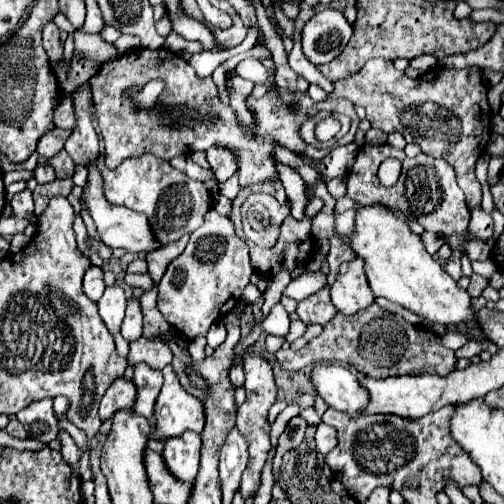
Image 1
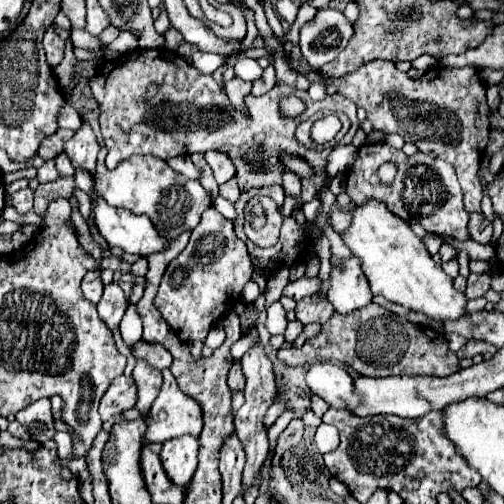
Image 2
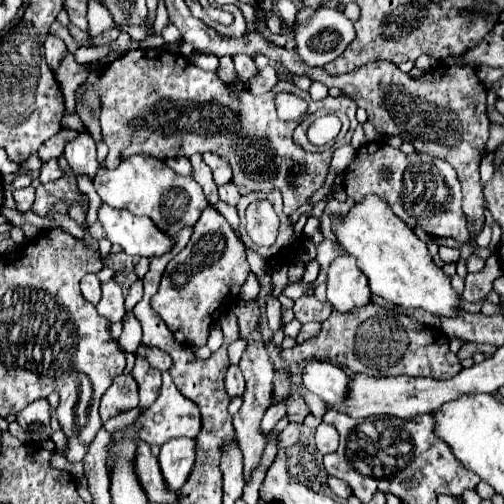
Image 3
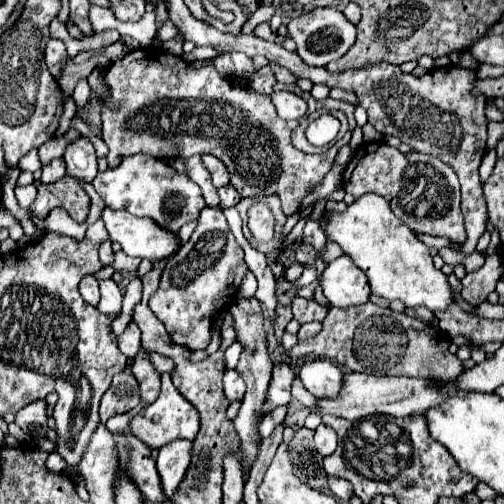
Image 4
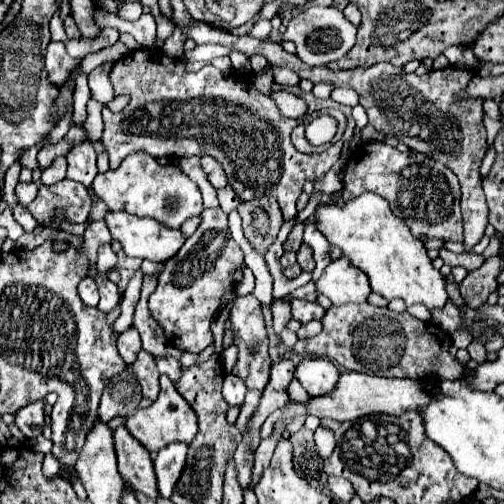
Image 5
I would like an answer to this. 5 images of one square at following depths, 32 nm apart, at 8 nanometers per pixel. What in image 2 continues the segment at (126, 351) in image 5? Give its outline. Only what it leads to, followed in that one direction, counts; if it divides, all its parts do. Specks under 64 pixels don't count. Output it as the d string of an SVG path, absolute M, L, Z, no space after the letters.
M130 304L126 308L126 314L120 324L120 334L128 346L132 346L136 340L142 338L142 320L140 320L140 314L136 312L136 304Z

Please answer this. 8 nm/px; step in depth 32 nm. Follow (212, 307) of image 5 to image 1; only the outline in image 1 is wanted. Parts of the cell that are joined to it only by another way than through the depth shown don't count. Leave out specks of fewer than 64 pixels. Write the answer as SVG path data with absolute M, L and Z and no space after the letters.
M212 208L204 216L204 224L190 234L186 250L168 264L166 274L158 284L158 310L180 334L192 340L206 334L214 322L238 306L250 276L248 244L236 236L230 218Z

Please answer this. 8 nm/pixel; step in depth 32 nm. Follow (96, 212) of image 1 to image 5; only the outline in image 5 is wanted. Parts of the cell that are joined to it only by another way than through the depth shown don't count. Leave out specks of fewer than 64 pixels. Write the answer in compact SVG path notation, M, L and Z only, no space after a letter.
M108 210L104 220L112 240L122 244L126 256L166 262L184 244L180 230L170 230L152 218L138 218L128 212Z

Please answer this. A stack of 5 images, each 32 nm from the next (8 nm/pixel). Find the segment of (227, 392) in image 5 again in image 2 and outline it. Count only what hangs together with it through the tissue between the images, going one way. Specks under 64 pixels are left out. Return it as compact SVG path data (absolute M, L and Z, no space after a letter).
M232 364L230 372L228 372L228 386L232 388L232 392L244 388L244 374L240 372L240 364Z

